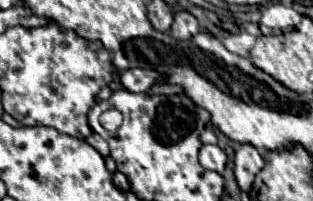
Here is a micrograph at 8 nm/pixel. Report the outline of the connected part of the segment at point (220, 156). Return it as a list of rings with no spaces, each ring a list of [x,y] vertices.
[[[202,145],[200,165],[204,169],[212,169],[212,171],[222,173],[224,167],[226,167],[226,153],[218,145]]]

